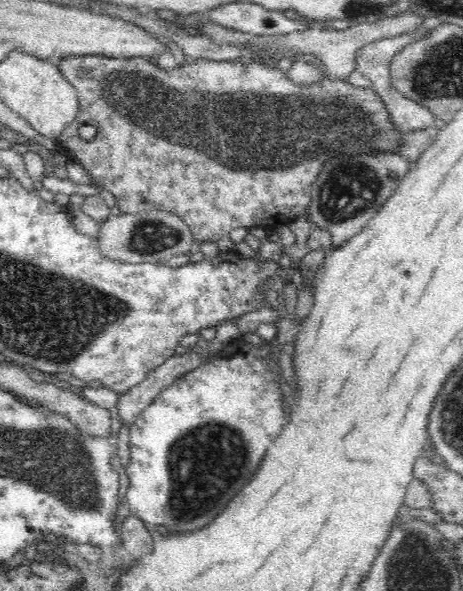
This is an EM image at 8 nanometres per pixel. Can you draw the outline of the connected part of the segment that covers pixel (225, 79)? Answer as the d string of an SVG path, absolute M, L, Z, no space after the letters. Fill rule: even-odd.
M102 55L67 56L65 59L56 60L56 63L65 79L75 87L77 97L79 97L77 118L61 132L61 136L56 141L66 160L79 161L98 186L114 194L117 212L166 211L175 213L189 225L196 245L202 242L216 243L222 236L229 235L233 228L252 226L279 228L279 226L289 225L295 218L306 216L312 198L313 182L317 180L327 160L341 158L347 154L355 156L355 154L377 154L377 152L399 153L399 144L403 138L403 132L395 128L387 113L385 103L381 101L381 97L373 87L354 86L329 76L312 86L300 86L286 77L286 74L278 68L268 68L257 62L245 65L239 59L223 62L198 59L195 63L187 62L183 66L178 66L171 72L161 70L156 60L152 61L143 57L113 59ZM85 124L91 124L96 128L97 133L91 141L81 139L79 135L79 128Z

